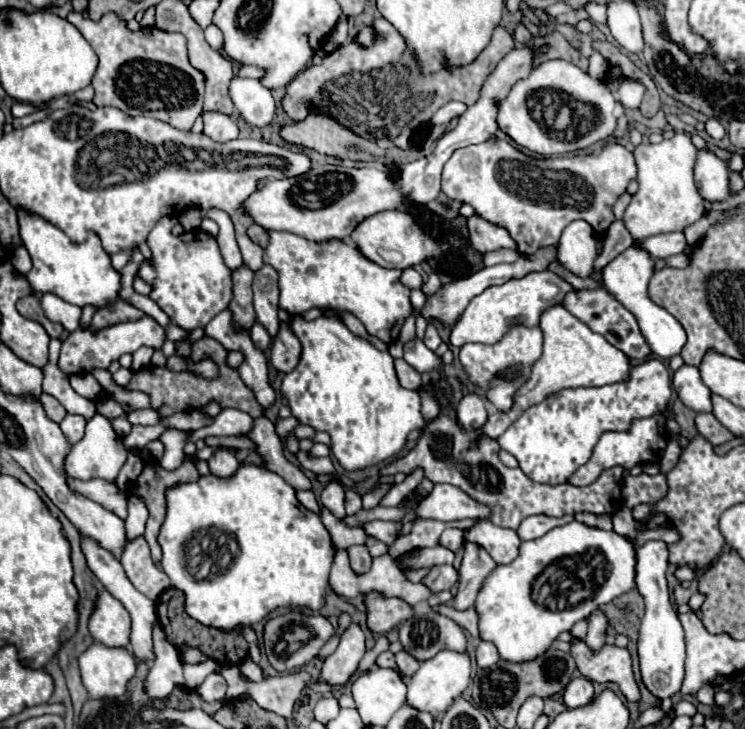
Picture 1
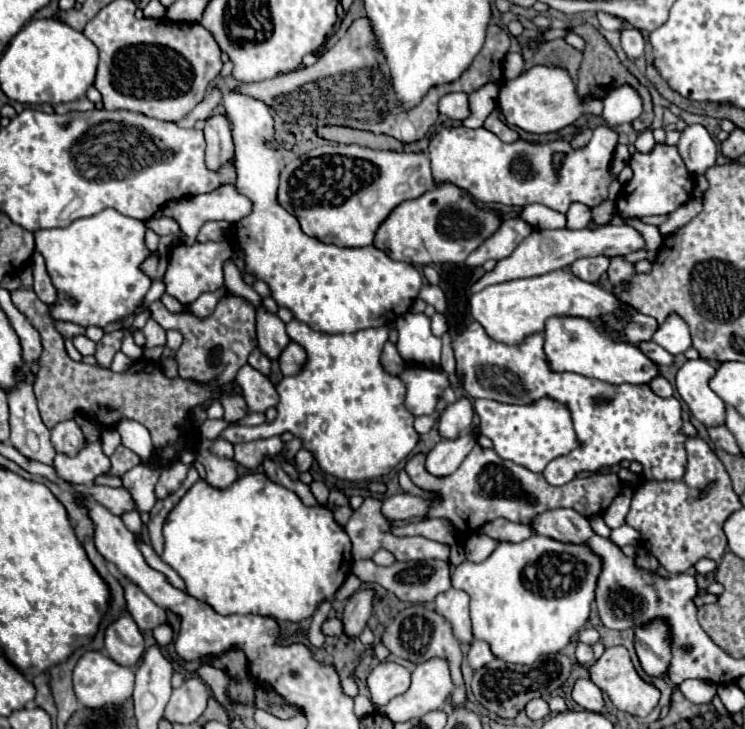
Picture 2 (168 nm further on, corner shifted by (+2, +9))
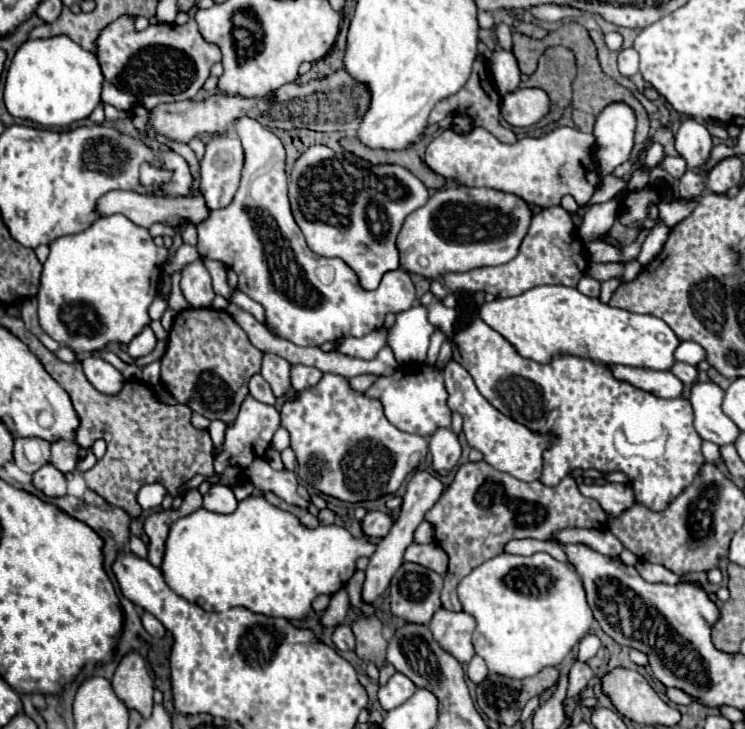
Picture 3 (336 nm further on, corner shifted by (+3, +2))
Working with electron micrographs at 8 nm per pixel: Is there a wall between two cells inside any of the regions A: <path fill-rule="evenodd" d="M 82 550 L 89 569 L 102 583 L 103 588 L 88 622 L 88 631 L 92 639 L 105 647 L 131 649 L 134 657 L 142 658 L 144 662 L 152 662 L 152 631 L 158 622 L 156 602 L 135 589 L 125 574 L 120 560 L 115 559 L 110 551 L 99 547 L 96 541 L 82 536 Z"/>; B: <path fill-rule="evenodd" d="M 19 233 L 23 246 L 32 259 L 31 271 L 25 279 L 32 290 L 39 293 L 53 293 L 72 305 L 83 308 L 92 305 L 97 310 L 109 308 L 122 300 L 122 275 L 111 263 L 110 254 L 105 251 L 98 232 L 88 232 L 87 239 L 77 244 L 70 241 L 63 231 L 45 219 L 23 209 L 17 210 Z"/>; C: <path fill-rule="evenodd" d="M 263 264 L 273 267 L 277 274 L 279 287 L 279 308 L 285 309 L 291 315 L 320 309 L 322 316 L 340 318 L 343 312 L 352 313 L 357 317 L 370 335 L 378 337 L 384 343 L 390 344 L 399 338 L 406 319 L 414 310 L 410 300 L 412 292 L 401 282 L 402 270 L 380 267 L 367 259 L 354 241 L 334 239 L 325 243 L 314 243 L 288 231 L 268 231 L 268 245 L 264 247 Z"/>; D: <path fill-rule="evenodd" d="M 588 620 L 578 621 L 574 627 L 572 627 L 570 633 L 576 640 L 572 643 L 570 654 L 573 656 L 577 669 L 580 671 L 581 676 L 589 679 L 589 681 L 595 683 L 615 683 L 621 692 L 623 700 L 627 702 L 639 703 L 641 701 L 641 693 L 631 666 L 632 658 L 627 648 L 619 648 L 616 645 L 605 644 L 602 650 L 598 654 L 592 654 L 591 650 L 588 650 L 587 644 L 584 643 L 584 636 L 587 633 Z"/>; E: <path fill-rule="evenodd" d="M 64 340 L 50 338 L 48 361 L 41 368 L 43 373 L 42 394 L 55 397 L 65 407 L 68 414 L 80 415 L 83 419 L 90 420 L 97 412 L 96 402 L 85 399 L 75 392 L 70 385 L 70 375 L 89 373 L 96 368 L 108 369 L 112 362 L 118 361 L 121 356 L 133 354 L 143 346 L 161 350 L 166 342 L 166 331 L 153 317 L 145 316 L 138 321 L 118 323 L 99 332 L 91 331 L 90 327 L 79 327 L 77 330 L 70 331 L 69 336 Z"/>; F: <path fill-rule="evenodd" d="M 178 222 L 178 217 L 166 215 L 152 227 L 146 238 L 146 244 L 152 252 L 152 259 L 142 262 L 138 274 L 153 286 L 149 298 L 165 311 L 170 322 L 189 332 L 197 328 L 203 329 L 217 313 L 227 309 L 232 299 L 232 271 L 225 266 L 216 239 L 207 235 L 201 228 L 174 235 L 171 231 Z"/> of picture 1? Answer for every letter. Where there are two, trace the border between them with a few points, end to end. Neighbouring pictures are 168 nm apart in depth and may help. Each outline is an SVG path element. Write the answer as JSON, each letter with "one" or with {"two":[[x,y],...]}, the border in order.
{"A":{"two":[[103,588],[108,590],[128,612],[131,622],[129,634],[130,648]]},"B":"one","C":"one","D":"one","E":{"two":[[62,341],[57,364],[68,377]]},"F":"one"}

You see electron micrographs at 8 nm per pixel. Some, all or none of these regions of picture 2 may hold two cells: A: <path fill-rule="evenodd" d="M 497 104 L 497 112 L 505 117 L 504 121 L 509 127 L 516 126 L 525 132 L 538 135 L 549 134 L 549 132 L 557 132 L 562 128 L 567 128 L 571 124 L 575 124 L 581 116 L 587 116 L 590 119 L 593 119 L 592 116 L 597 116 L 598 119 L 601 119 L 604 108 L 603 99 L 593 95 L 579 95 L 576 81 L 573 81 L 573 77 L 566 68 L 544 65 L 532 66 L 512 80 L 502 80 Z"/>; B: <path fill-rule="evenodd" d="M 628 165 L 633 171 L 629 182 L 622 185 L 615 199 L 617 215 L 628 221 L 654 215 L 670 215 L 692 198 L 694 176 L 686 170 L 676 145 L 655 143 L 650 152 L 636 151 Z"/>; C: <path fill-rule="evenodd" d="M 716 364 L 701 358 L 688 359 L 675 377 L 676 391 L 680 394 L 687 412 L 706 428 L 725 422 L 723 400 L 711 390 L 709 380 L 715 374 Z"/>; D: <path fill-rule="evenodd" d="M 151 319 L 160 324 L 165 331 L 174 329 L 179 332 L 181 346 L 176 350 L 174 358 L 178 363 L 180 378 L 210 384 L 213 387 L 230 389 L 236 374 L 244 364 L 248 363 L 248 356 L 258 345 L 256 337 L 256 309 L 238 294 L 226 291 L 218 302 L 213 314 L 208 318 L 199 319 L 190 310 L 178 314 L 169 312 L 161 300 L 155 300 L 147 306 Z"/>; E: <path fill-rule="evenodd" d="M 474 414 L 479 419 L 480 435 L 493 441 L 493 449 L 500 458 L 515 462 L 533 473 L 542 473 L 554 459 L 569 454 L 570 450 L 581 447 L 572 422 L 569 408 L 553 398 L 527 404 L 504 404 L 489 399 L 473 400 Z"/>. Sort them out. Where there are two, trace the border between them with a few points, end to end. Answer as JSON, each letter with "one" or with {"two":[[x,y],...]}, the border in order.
{"A":"one","B":"one","C":"one","D":"one","E":"one"}

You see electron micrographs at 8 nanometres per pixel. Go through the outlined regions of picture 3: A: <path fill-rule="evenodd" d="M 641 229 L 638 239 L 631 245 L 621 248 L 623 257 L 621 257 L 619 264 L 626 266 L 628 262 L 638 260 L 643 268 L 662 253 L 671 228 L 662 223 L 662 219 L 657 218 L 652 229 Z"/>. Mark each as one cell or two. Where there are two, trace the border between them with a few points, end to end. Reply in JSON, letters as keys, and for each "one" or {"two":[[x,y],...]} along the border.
{"A":{"two":[[649,230],[641,243],[637,259]]}}

